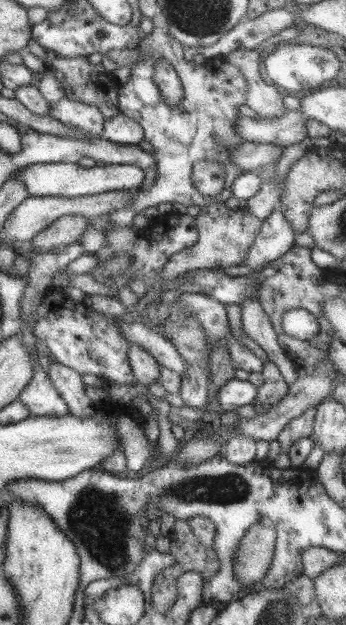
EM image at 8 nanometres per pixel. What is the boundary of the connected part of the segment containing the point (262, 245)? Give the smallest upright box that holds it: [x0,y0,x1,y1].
[244,207,296,271]

